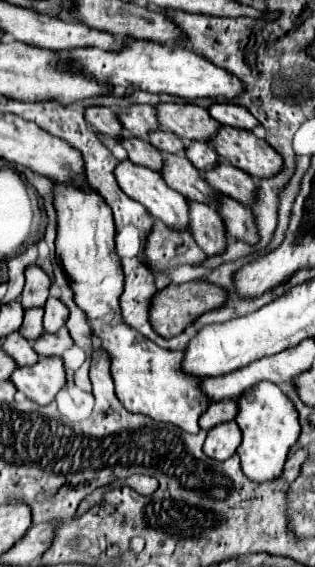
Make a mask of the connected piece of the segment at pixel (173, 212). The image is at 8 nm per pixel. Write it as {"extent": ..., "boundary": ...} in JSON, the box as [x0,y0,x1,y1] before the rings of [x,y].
{"extent":[114,159,188,229],"boundary":[[[124,159],[124,161],[120,161],[116,165],[114,175],[116,175],[116,181],[118,181],[120,189],[128,197],[132,197],[134,201],[140,201],[156,219],[164,221],[164,225],[168,225],[172,229],[184,229],[184,227],[188,227],[188,203],[186,203],[186,197],[180,195],[178,191],[170,189],[166,185],[166,181],[162,179],[160,173],[156,173],[152,169],[144,169],[142,165],[138,167],[130,159]]]}

